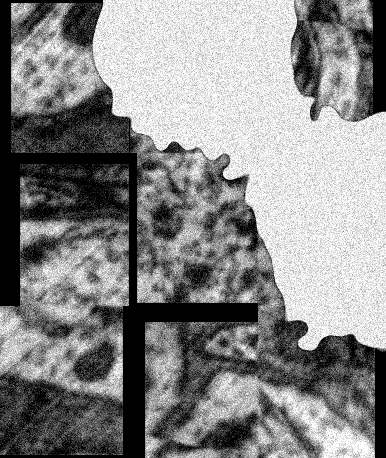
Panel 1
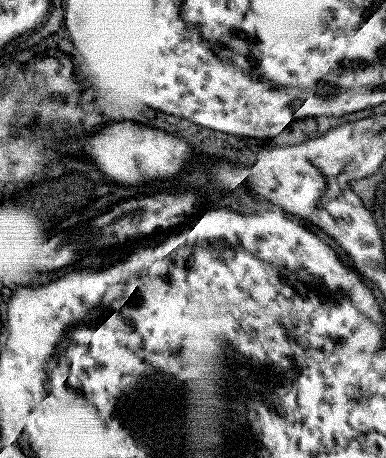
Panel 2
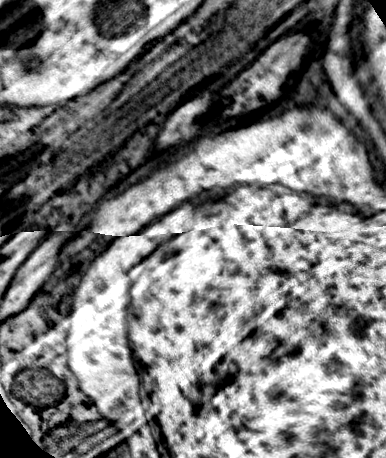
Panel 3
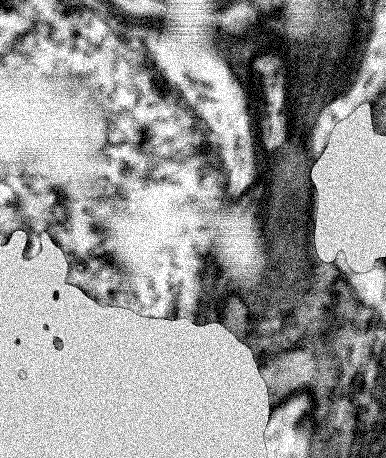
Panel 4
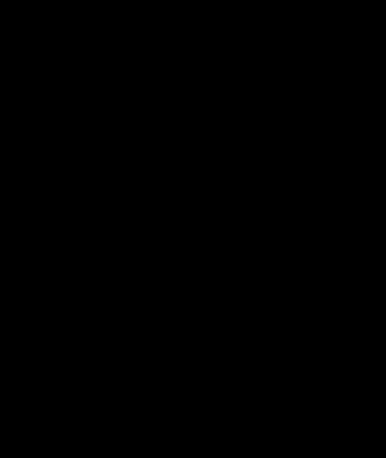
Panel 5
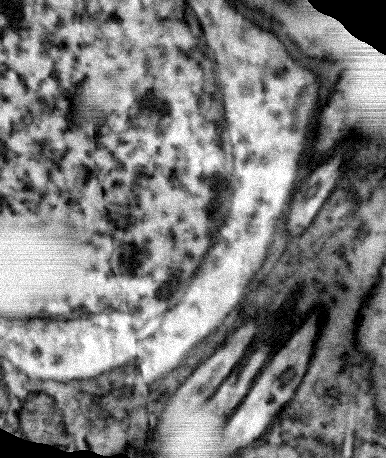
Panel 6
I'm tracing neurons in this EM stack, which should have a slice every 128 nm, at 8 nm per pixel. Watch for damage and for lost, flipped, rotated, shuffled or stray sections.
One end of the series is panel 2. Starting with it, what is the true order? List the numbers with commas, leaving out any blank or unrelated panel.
2, 1, 4, 3, 6

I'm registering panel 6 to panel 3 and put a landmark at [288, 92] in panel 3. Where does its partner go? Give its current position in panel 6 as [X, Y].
[312, 112]

